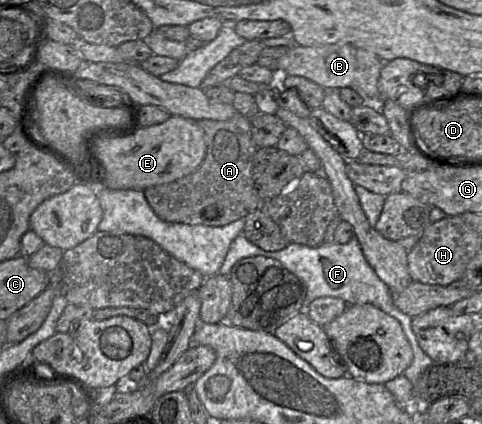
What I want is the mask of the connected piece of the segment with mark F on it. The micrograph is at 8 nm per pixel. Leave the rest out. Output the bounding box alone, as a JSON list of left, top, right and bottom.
[218,234,434,382]

